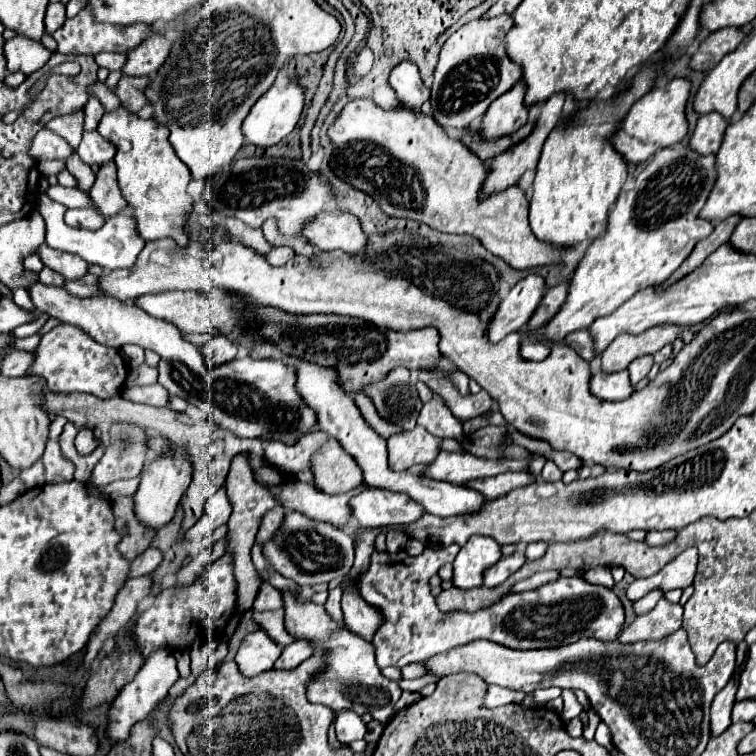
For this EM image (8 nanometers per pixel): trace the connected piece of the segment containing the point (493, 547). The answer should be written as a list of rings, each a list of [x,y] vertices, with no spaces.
[[[471,536],[453,562],[453,586],[459,590],[483,586],[485,570],[501,558],[501,546],[487,536]]]

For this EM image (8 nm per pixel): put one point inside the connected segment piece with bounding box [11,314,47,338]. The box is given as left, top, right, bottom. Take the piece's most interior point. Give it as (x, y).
(26, 330)

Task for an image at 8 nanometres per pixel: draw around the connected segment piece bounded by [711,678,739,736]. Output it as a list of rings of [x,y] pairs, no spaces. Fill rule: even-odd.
[[[731,678],[725,688],[721,688],[711,704],[711,736],[719,736],[731,724],[731,708],[735,704],[737,680]]]

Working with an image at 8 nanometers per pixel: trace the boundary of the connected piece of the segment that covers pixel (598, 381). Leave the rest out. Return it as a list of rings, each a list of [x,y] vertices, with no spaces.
[[[599,370],[599,372],[591,374],[589,390],[599,400],[623,400],[623,398],[631,396],[633,386],[627,380],[627,370],[613,372],[613,374]]]

